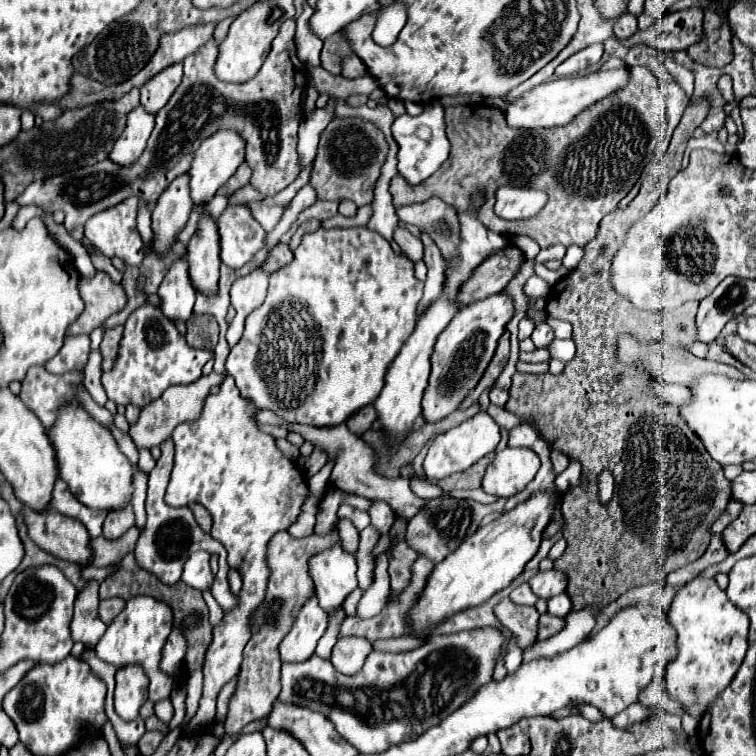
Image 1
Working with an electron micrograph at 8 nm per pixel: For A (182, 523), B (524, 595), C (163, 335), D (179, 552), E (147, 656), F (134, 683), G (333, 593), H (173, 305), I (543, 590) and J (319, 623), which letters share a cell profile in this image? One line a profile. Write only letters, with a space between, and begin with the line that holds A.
A D
B
C
E
F
G
H
I
J

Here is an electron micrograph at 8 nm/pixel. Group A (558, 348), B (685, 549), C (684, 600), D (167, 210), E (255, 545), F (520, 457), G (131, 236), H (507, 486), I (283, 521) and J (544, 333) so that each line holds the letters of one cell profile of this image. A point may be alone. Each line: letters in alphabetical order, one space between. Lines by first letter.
A
B
C
D
E I
F H
G
J

